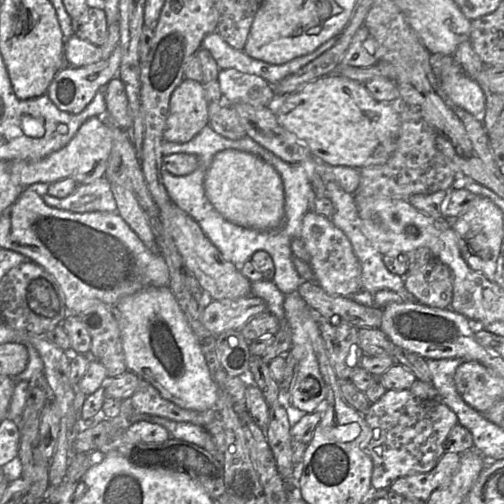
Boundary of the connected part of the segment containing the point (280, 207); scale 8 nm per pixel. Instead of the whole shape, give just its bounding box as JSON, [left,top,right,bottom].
[204,149,284,228]

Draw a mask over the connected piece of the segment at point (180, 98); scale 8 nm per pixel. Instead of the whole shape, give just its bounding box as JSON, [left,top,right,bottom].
[163,78,208,142]

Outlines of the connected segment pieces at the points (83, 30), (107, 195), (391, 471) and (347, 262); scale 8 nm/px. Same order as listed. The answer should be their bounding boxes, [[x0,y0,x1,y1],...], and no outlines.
[[72,6,108,47],[38,178,117,213],[364,389,458,491],[299,211,362,298]]

